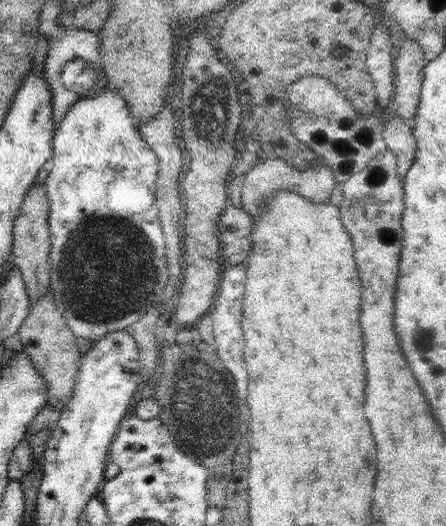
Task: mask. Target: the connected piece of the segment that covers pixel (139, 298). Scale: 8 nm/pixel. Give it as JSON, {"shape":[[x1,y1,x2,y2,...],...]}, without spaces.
{"shape":[[101,88,95,96,74,97,67,114,63,116,59,126,55,127,53,153,47,163,49,172,44,186,47,190,47,198,49,198,48,222,51,249,48,260,50,263,50,289,55,296,55,304,63,311,63,316,65,316,65,320,67,320,67,324,69,324,69,328,75,337,84,337,91,342,101,340,105,334,123,330,137,322,143,313,149,309,155,295,159,291,164,291,169,279,169,269,167,269,167,261,165,261,165,235,156,203,159,161,155,152,145,142,145,138,141,136,138,127,133,124,129,113,127,100,115,88]]}

